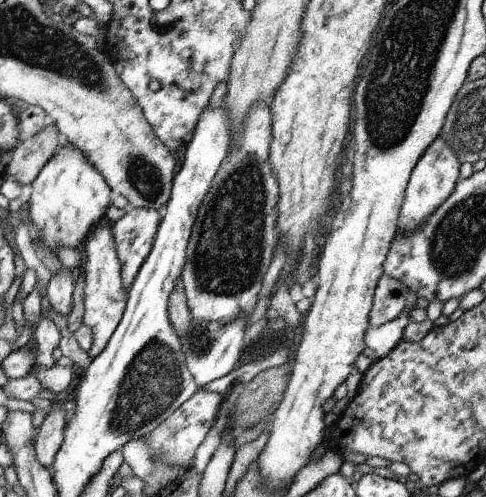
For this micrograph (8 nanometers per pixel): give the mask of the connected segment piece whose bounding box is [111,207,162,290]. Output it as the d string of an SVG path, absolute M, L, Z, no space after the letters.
M134 208L112 223L115 249L122 263L121 281L125 290L134 282L142 263L150 254L162 220L155 208Z

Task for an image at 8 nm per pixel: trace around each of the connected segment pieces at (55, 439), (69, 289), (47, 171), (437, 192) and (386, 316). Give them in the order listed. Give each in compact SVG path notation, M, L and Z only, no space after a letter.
M54 401L54 406L48 409L48 414L38 428L35 436L36 455L47 469L50 470L55 454L63 443L63 430L66 424L66 411L61 402Z
M62 268L50 279L45 288L45 294L51 308L68 316L72 312L72 292L74 292L77 273L68 268Z
M62 142L31 184L32 193L25 206L28 206L31 224L38 232L41 245L52 252L60 246L81 249L110 204L110 188L105 177L89 163L82 151Z
M439 135L424 151L424 154L411 172L411 177L405 190L405 199L398 217L398 232L396 235L409 233L421 227L422 223L425 223L425 220L429 218L438 206L452 194L459 179L460 170L461 162L458 160L456 153Z
M384 272L375 288L369 326L377 327L395 319L406 306L408 292L406 285Z

